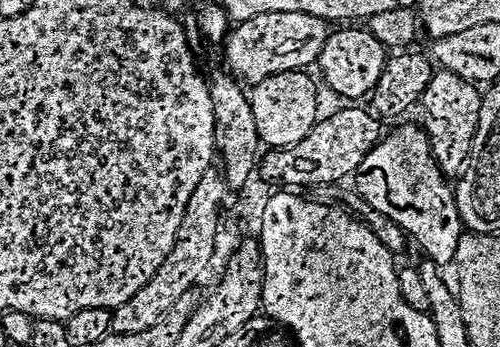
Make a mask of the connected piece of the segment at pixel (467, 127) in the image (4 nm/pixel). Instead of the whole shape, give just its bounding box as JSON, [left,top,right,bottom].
[422,67,482,179]

